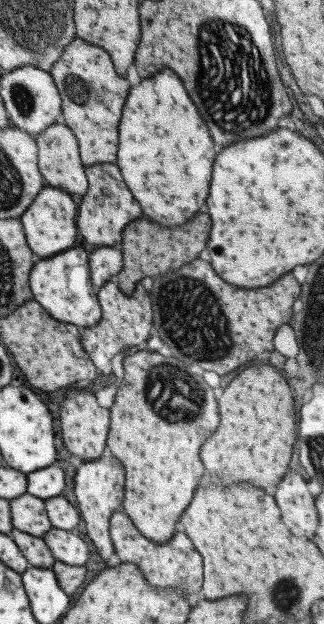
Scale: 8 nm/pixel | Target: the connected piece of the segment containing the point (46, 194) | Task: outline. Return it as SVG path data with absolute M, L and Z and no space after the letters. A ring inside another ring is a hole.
M44 185L35 195L31 204L18 217L23 226L26 244L35 258L47 258L78 244L79 233L76 228L77 200L59 188Z

